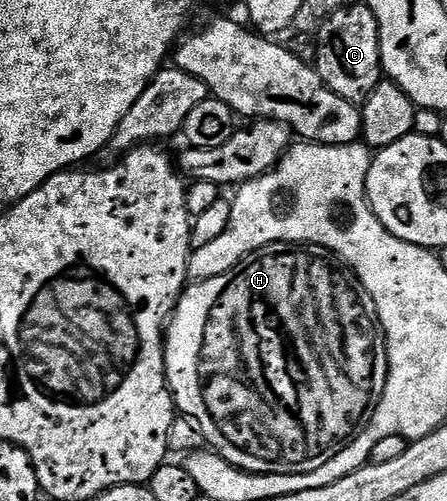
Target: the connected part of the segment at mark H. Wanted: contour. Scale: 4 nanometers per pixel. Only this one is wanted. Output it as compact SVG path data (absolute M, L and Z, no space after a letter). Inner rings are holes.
M279 241L251 255L223 275L190 284L177 298L177 306L167 322L165 334L165 378L173 392L176 408L194 422L204 437L204 444L229 461L237 469L247 473L306 473L331 463L331 459L354 435L361 432L373 418L377 398L383 395L387 383L387 347L377 308L371 295L361 286L361 281L348 265L333 256L330 249L318 245L302 245Z

